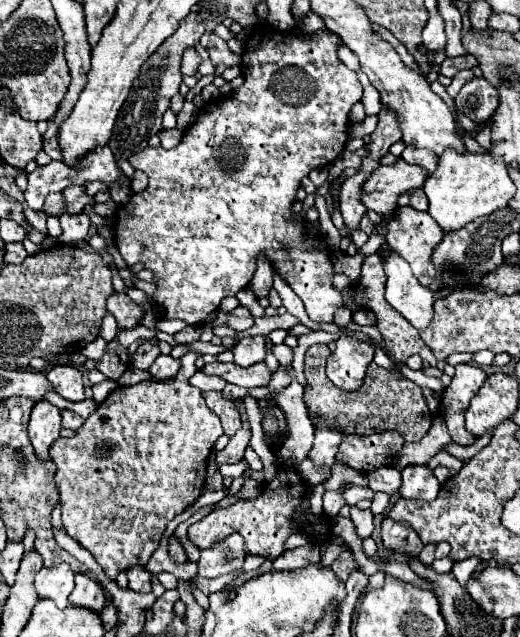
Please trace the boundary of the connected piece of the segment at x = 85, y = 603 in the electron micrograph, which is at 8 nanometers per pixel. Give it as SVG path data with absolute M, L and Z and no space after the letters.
M75 576L75 590L69 596L73 606L81 606L81 608L93 608L93 612L101 614L103 606L105 606L105 596L99 584L95 584L93 580L89 580L87 576Z

